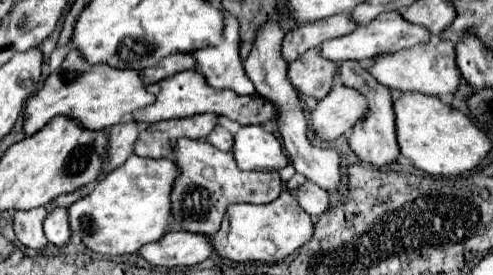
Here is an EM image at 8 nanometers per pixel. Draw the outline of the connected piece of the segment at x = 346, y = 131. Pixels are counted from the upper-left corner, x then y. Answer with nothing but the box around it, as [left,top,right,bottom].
[313,83,369,141]

